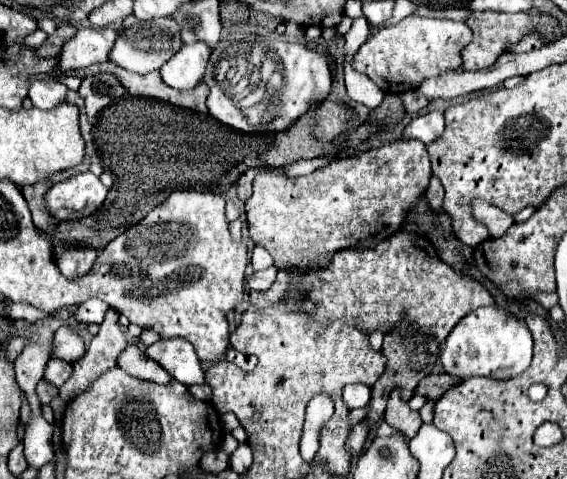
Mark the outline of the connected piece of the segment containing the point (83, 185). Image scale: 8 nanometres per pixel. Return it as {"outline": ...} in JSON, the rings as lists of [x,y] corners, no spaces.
{"outline":[[[92,172],[76,174],[54,184],[46,194],[46,206],[56,220],[72,220],[94,214],[104,200],[108,188]]]}

